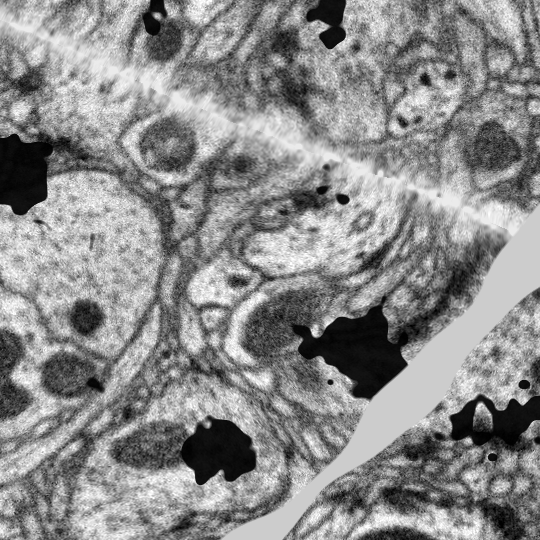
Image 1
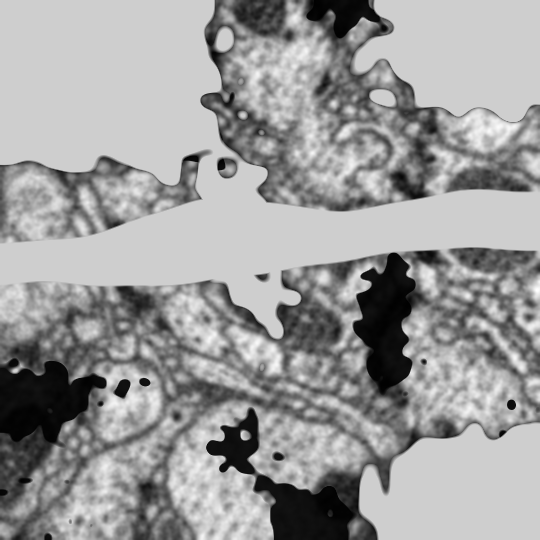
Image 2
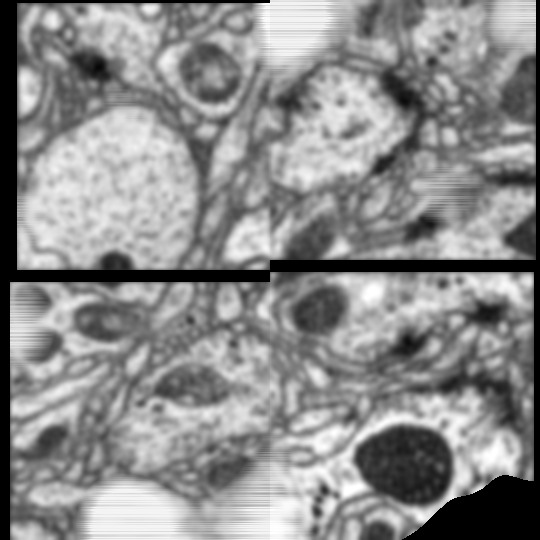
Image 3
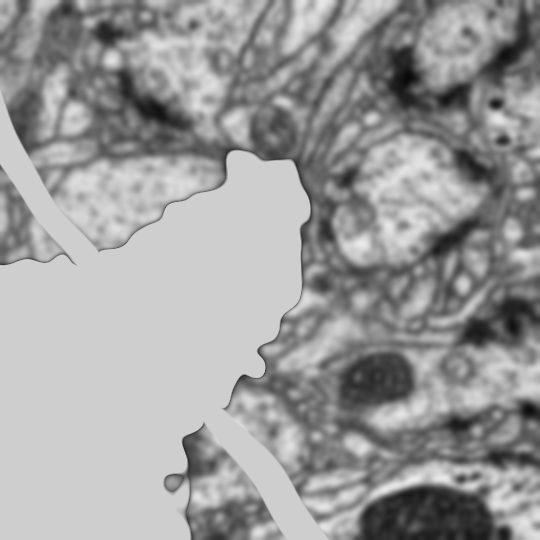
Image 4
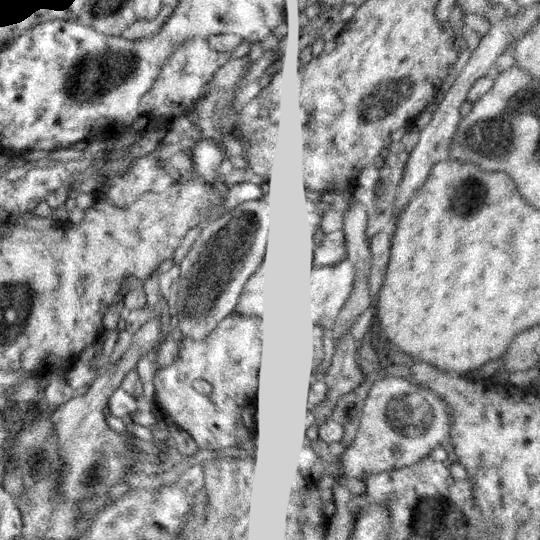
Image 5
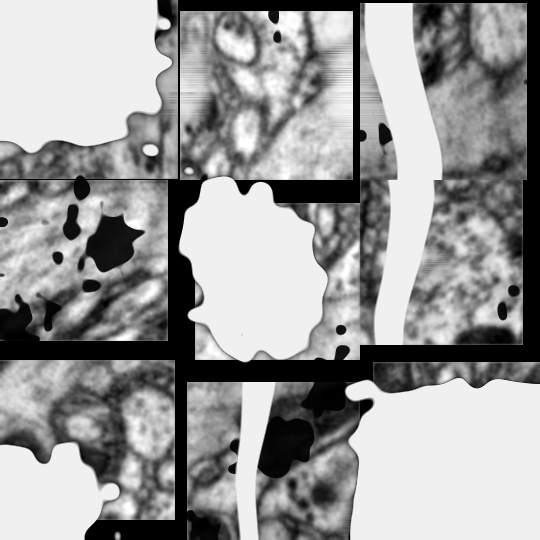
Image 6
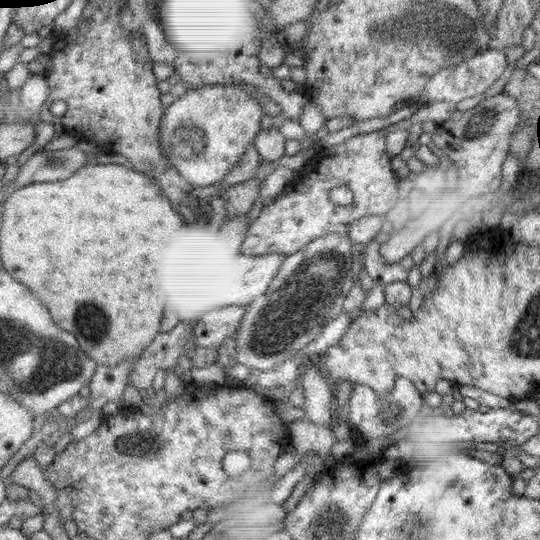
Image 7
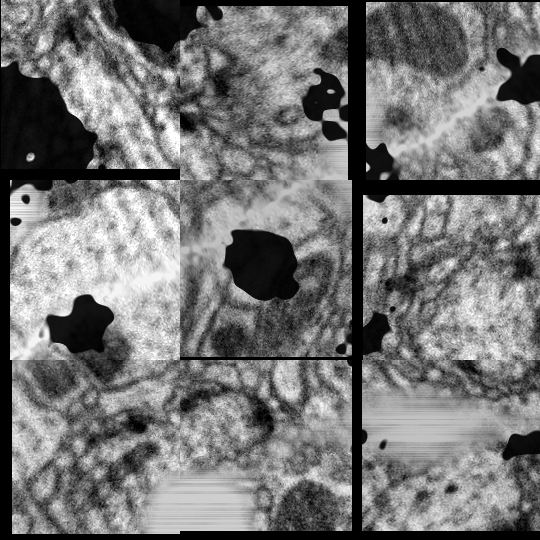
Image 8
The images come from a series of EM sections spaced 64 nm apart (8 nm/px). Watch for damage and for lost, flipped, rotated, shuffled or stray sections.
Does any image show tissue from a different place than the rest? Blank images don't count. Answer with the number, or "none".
6

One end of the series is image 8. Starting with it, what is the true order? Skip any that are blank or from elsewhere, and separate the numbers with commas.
8, 2, 7, 5, 1, 3, 4

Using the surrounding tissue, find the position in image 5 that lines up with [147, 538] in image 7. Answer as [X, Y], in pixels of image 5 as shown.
[361, 7]

